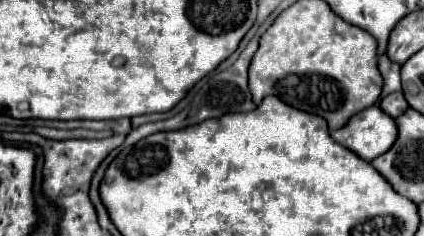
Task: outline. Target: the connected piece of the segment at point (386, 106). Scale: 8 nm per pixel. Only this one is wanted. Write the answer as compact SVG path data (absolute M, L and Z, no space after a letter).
M394 92L394 94L388 94L386 98L380 100L380 108L382 108L388 116L398 118L400 114L404 114L404 112L408 110L408 104L406 104L402 92Z

